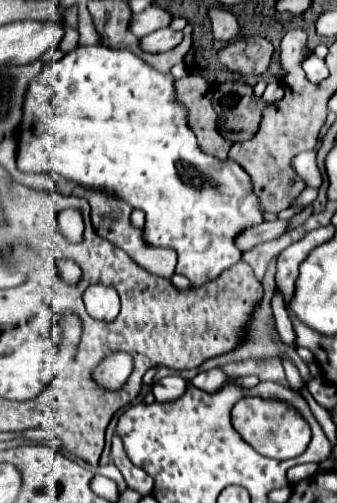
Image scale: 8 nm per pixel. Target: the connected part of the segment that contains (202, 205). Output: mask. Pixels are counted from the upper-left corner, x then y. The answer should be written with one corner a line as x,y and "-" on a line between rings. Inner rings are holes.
102,45
94,46
78,46
75,51
67,53
61,61
49,63
41,69
41,73
29,83
29,89
25,93
25,101
23,101
23,119
17,127
17,139
19,139
19,149
17,149
17,167
19,171
27,171
27,173
59,173
65,179
71,179
87,189
95,189
101,193
107,193
115,199
123,199
125,203
131,203
133,209
141,209
145,211
145,227
143,227
143,239
147,239
147,243
151,243
151,247
169,247
177,251
177,267
175,273
185,275
191,281
191,287
201,287
203,283
209,283
213,279
217,279
225,269
229,269
231,265
235,265
237,261
241,261
241,251
233,245
233,239
239,231
243,231
245,227
251,225
259,225
263,221
261,211
259,211
259,201
251,191
251,181
247,177
247,173
233,161
219,161
207,153
203,153
195,141
193,131
187,125
187,111
183,109
183,105
179,107
179,103
173,97
173,77
171,75
163,75
159,71
155,71
153,67
149,67
143,59
139,59
136,55
126,49
109,49

